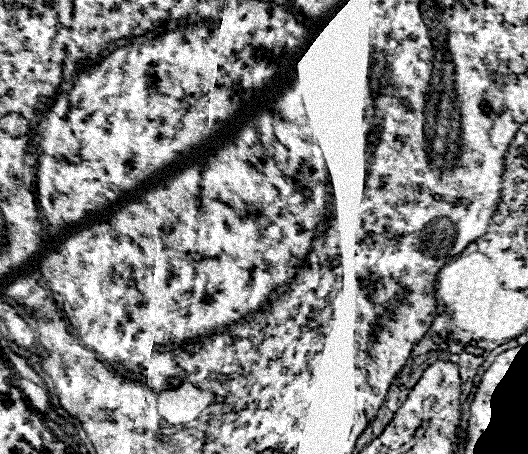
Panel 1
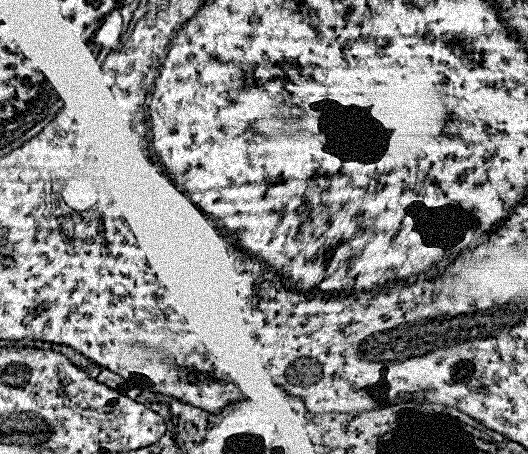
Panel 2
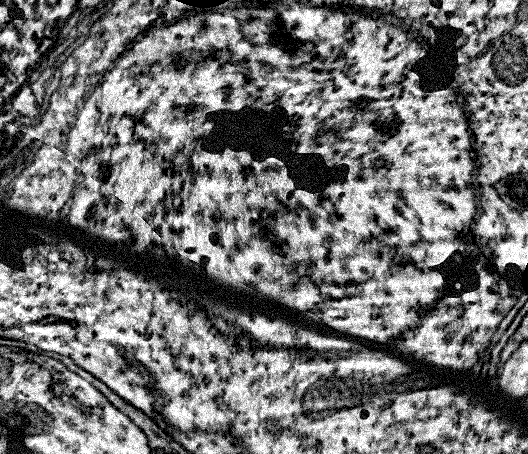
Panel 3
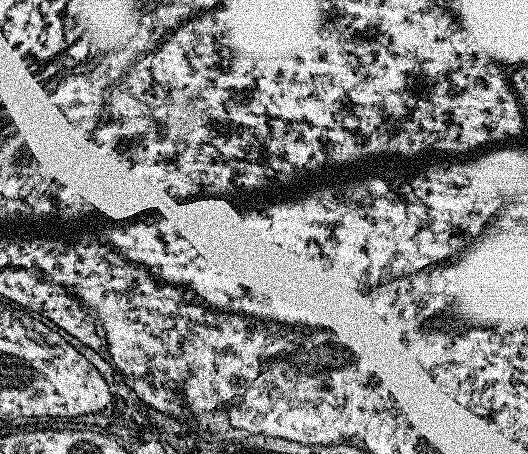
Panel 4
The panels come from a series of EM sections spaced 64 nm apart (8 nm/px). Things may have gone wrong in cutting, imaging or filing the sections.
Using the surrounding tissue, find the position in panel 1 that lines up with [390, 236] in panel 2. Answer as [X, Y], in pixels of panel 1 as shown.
[292, 127]

